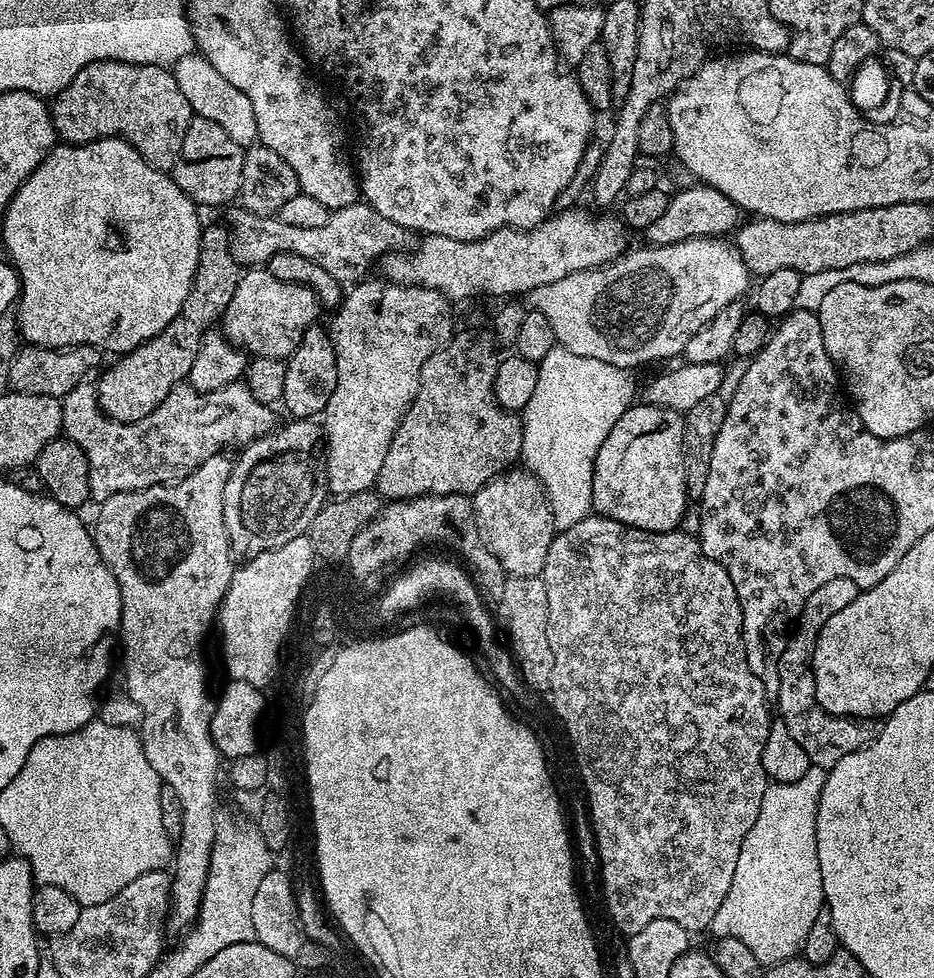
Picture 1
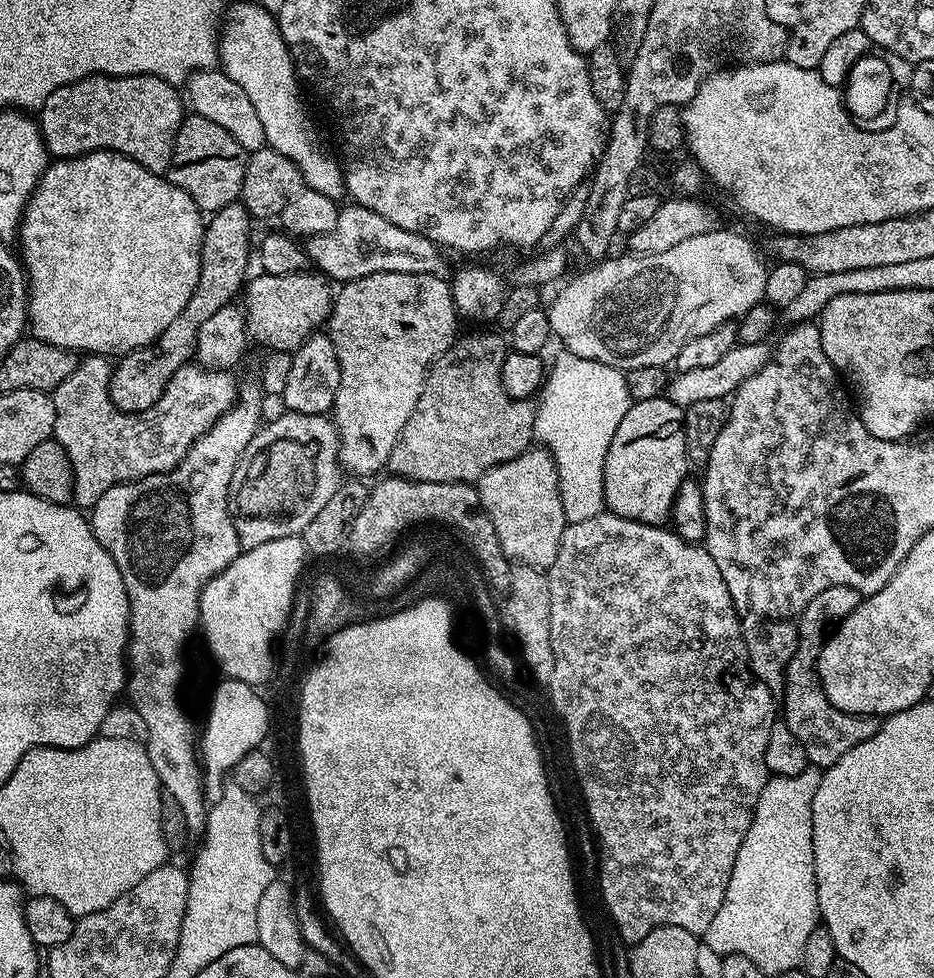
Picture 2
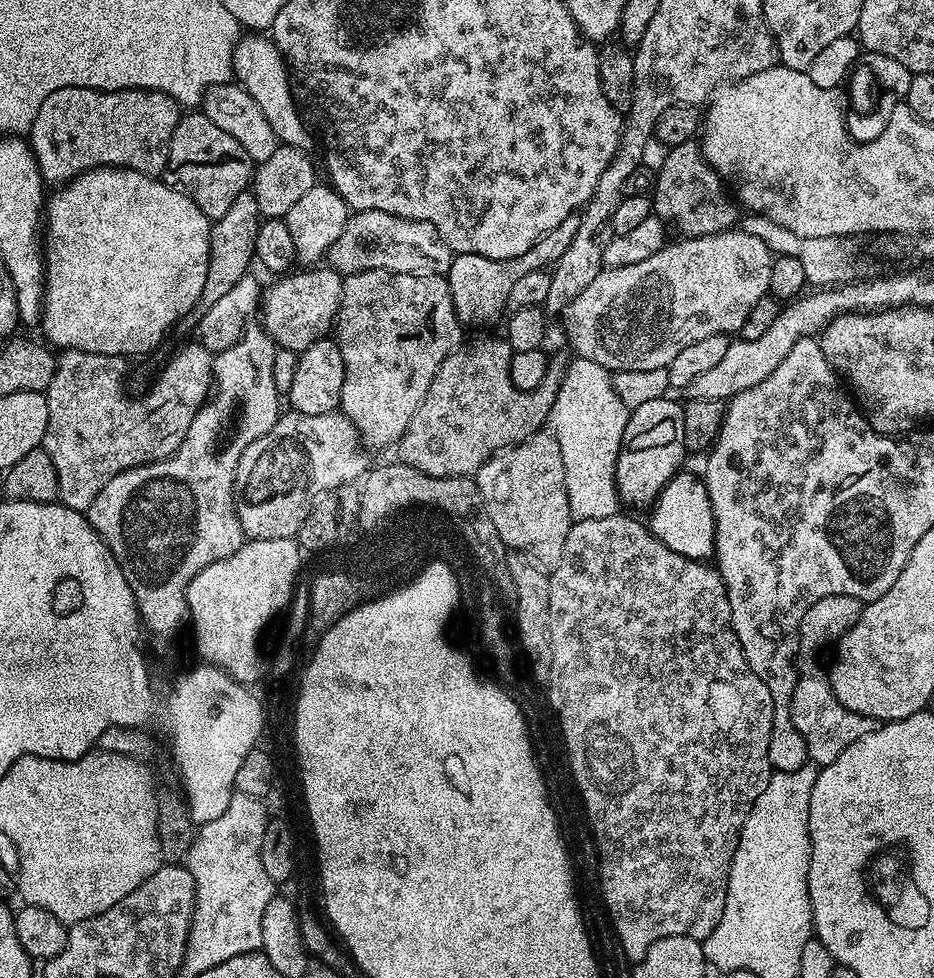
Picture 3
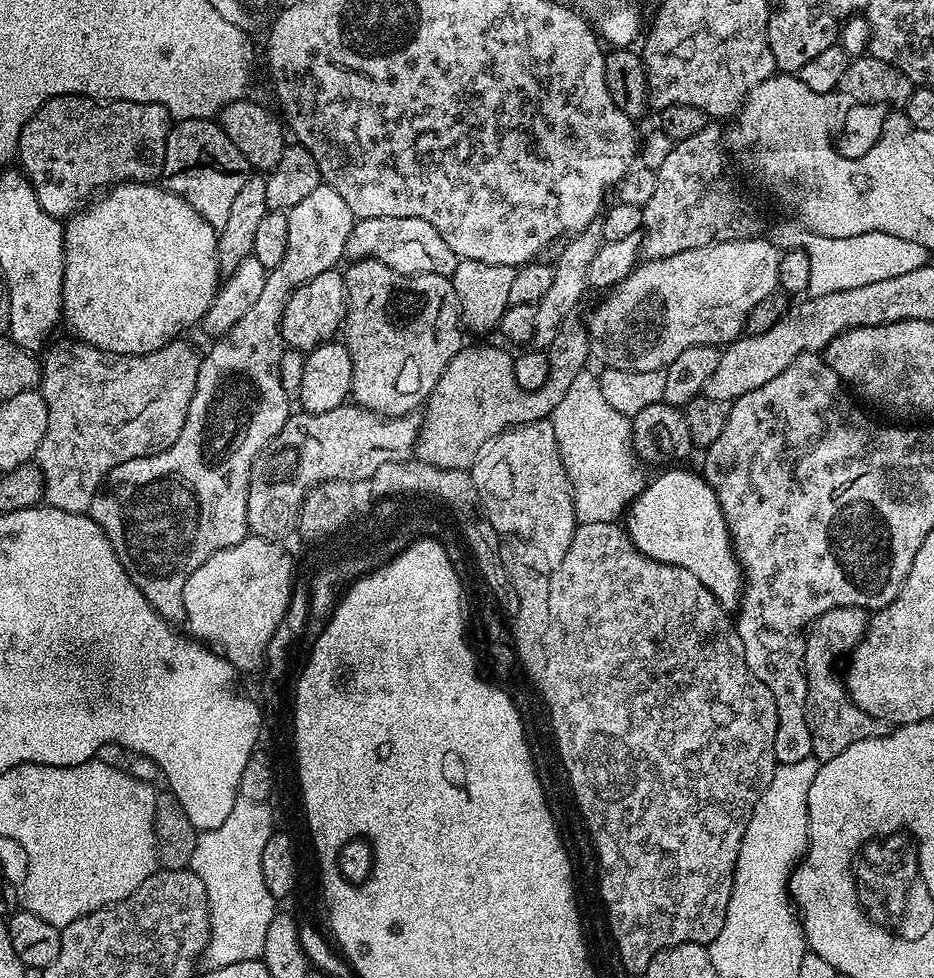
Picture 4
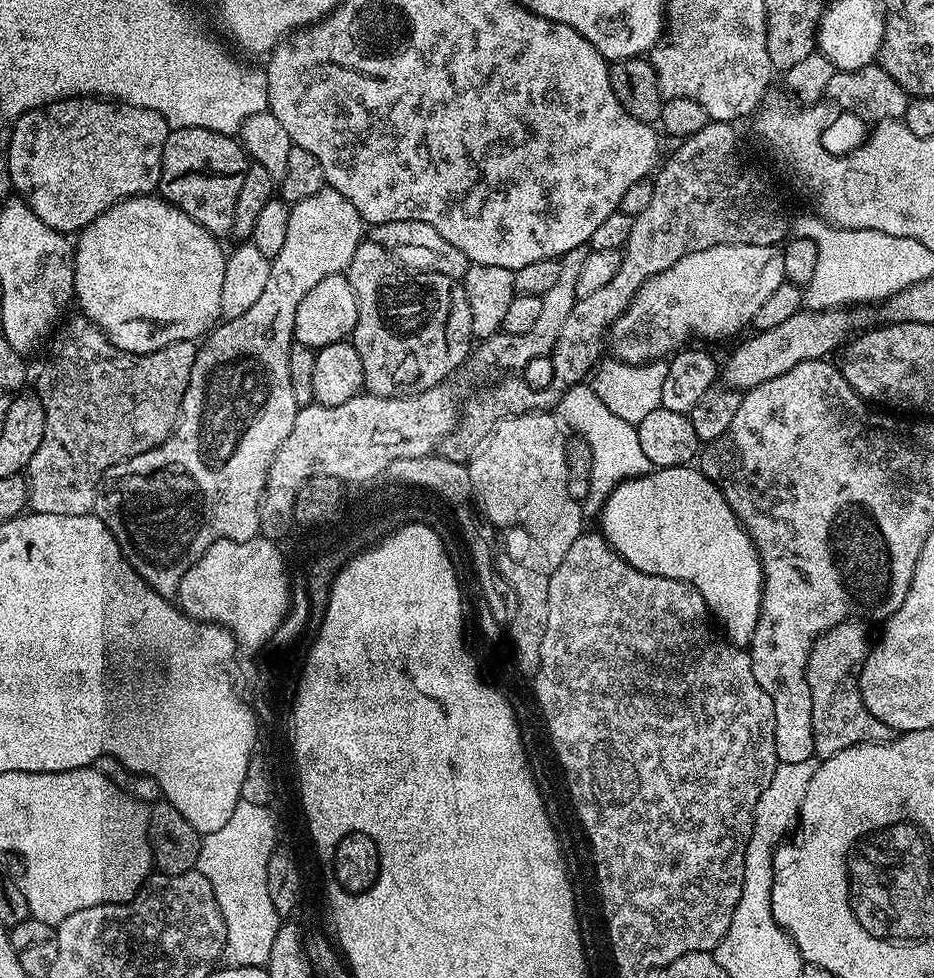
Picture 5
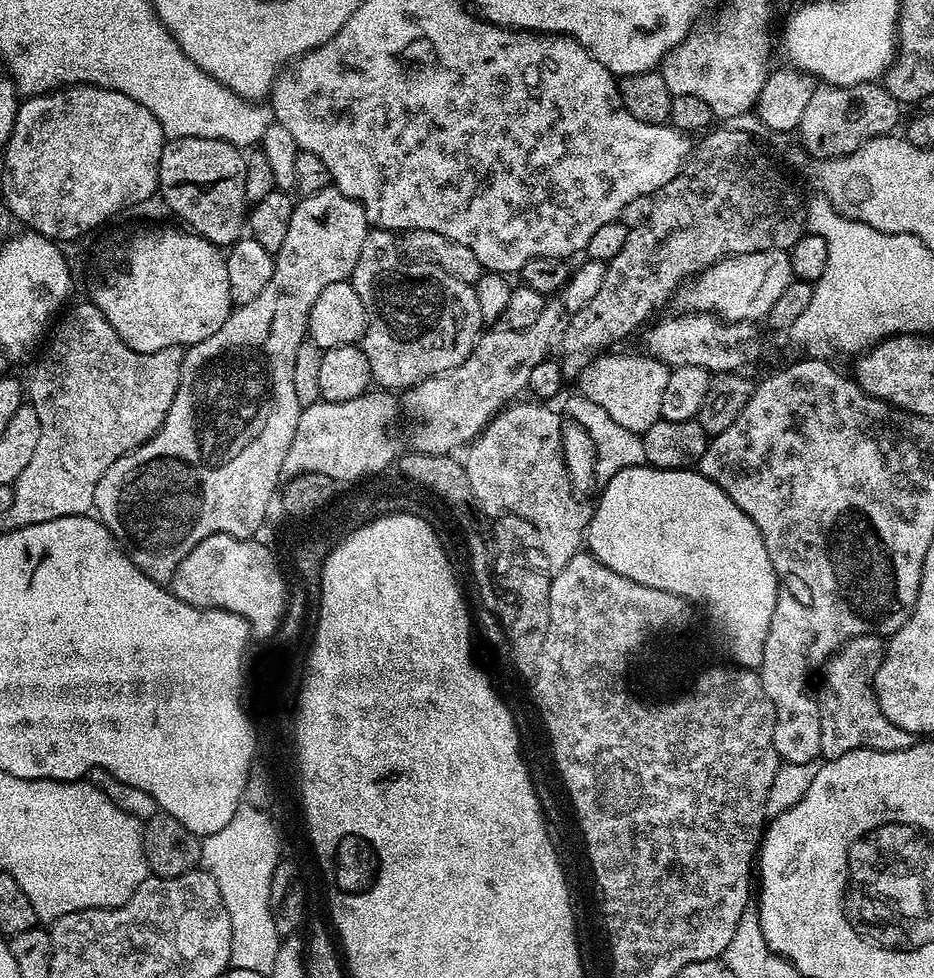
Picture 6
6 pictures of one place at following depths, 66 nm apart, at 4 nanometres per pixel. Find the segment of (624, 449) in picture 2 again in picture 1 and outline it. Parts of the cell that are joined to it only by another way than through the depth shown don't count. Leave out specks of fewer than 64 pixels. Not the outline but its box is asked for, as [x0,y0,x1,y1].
[592,402,690,532]

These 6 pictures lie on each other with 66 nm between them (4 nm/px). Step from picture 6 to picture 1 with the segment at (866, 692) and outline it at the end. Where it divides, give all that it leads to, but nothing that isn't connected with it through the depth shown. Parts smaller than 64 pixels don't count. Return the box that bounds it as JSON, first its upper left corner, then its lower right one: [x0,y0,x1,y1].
[774,578,870,770]

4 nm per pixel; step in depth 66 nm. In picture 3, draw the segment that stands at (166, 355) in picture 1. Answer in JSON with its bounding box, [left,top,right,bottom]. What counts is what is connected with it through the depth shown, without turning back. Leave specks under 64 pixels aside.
[183,190,261,330]

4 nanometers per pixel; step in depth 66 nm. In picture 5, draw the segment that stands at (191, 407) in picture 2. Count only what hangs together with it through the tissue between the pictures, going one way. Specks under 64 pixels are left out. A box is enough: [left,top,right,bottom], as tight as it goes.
[26,314,198,516]

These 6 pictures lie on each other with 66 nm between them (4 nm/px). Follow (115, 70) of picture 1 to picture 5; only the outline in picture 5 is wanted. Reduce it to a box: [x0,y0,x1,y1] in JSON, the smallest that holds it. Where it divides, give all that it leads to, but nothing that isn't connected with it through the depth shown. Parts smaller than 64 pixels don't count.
[6,98,169,234]

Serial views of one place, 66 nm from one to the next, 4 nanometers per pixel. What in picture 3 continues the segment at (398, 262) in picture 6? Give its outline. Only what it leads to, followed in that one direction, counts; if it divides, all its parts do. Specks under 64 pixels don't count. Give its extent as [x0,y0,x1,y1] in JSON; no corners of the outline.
[334,270,462,449]

